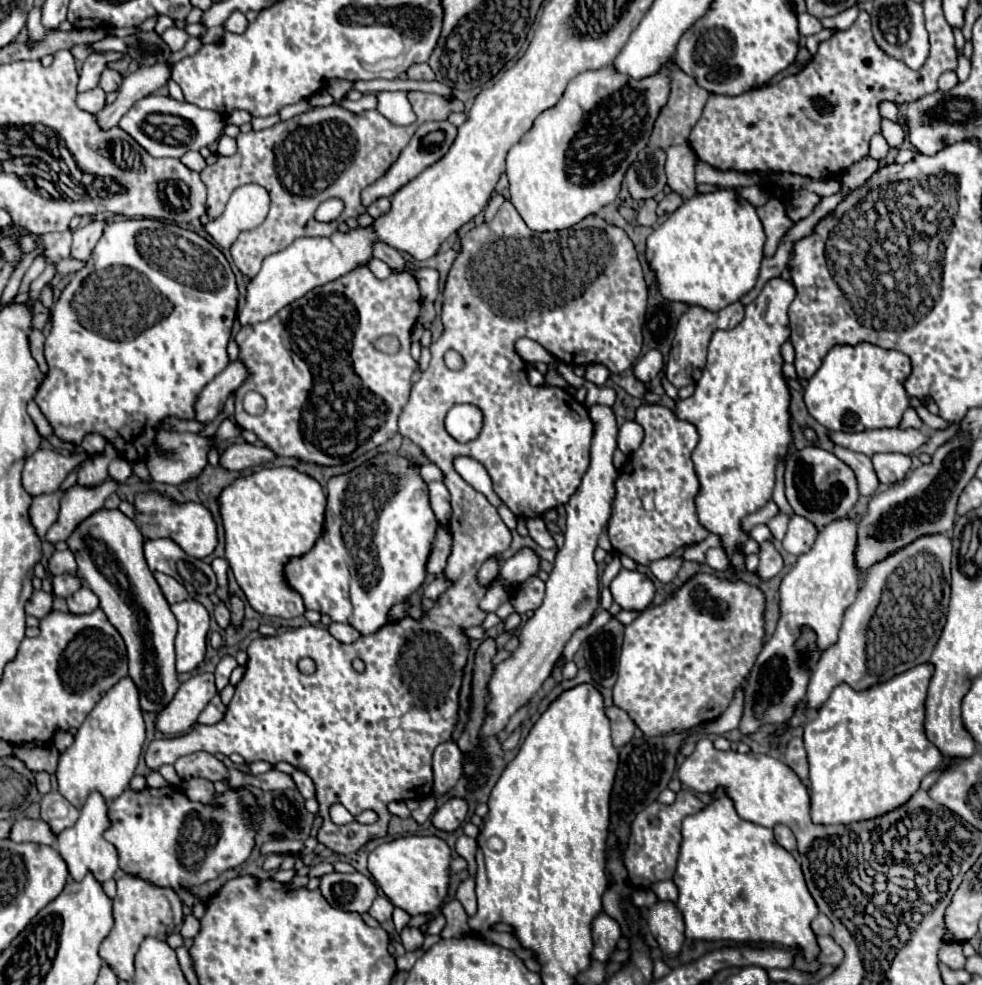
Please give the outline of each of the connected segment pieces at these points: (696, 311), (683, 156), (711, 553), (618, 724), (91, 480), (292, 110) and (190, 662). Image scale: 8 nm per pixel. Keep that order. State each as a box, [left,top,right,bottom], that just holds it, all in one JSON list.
[[665,302,745,390],[665,144,699,200],[705,548,729,570],[605,706,635,748],[77,442,118,488],[279,100,309,122],[171,600,209,672]]

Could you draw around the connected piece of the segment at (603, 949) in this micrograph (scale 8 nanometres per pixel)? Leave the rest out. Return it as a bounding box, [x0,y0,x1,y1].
[593,912,621,962]

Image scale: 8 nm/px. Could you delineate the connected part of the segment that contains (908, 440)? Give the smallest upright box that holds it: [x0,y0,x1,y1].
[831,428,929,456]

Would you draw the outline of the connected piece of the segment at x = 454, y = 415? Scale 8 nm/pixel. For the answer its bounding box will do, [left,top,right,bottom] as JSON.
[445,404,483,442]

